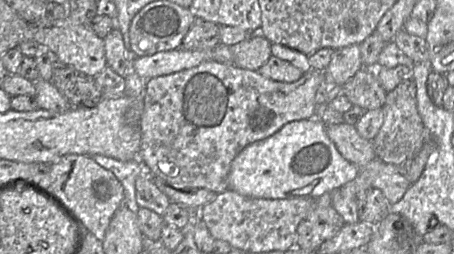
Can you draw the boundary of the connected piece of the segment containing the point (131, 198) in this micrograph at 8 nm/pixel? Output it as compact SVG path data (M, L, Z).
M98 154L89 157L117 177L124 189L124 205L137 214L140 207L136 201L135 181L138 176L146 173L140 160L120 161Z

